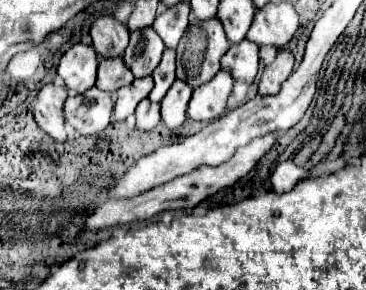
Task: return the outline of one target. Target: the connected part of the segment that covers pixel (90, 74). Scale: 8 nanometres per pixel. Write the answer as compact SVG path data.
M74 43L60 59L58 75L64 79L68 91L84 93L96 83L96 51L92 45Z

